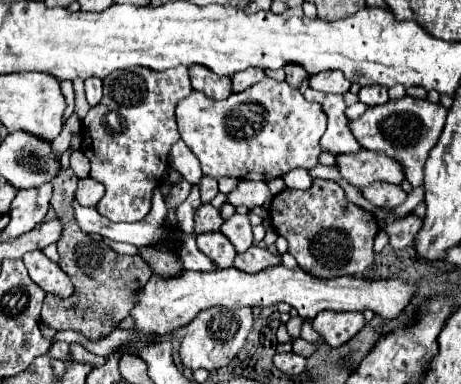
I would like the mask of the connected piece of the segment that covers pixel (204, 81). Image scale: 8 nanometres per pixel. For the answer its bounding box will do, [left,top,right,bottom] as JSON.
[189,66,231,100]

